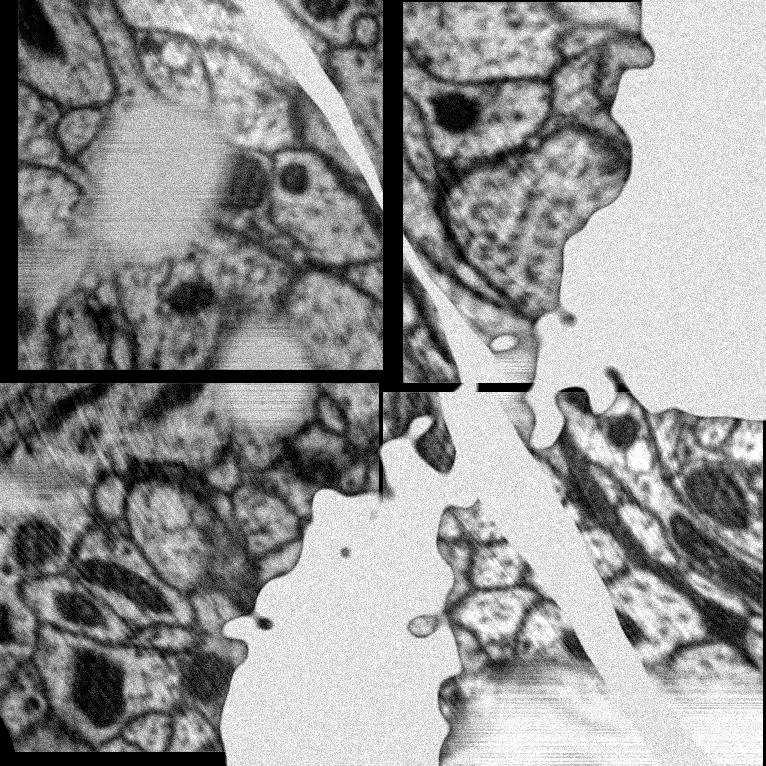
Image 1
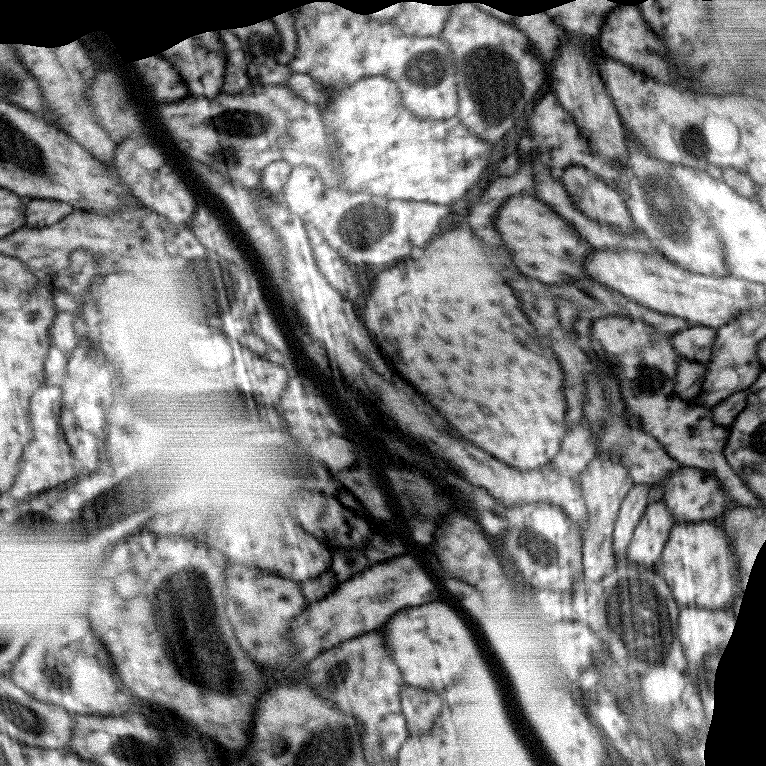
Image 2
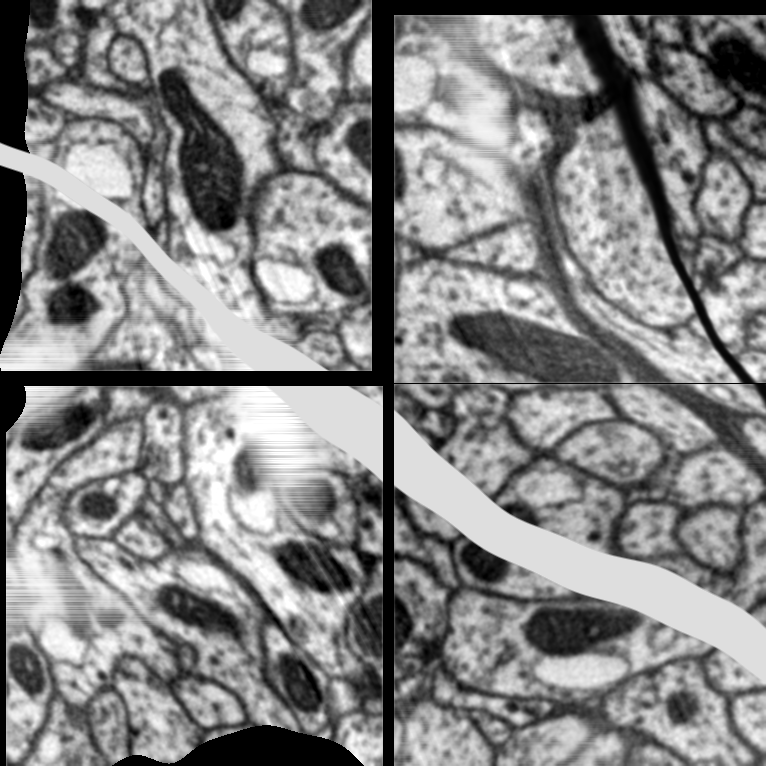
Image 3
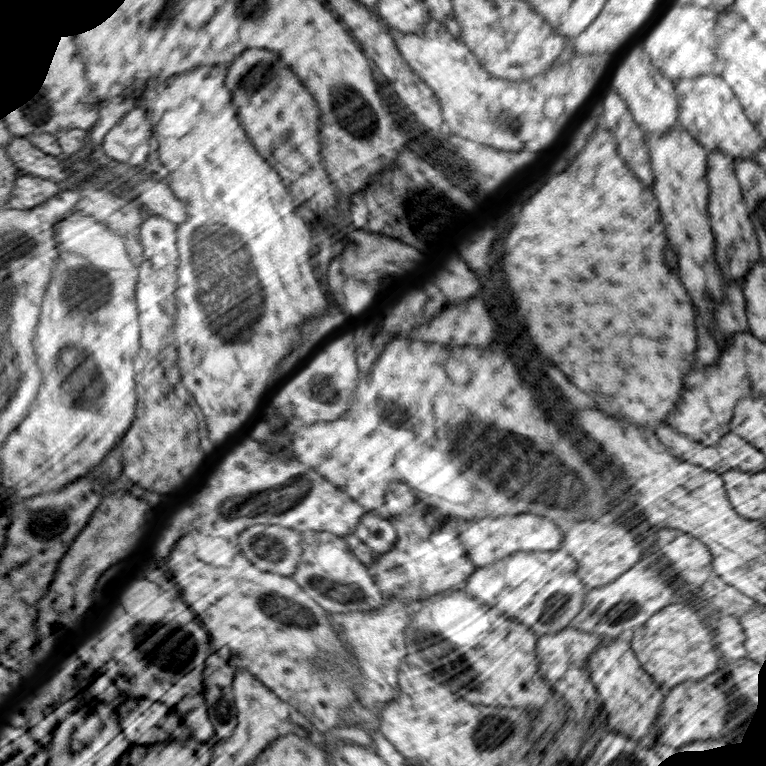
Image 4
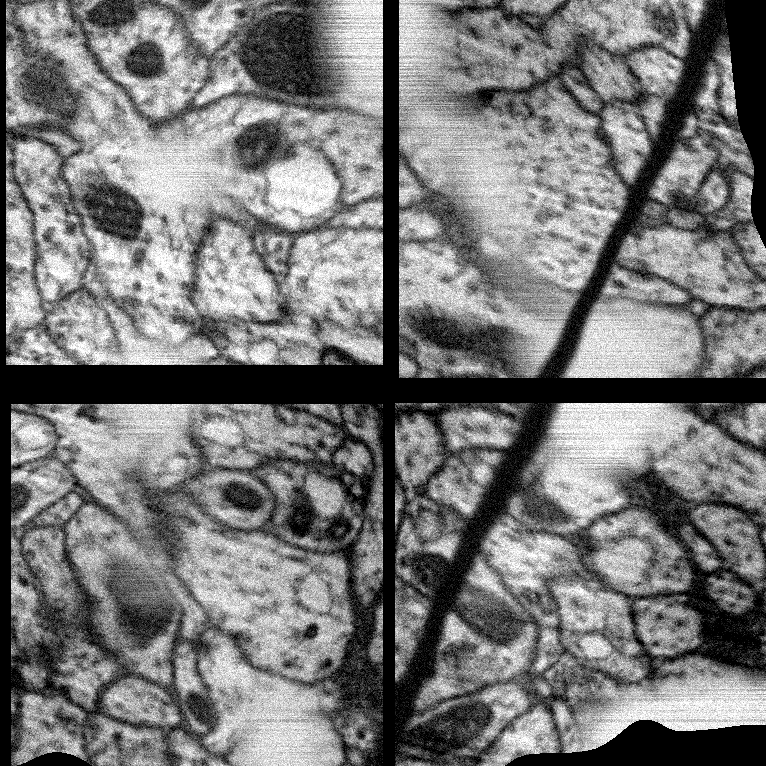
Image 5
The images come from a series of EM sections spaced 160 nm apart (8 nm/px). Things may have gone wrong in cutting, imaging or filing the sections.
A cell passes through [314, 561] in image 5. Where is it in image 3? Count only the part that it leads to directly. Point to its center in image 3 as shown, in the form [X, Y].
[235, 448]

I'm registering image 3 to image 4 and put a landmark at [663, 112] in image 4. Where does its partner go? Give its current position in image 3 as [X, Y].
[659, 87]

